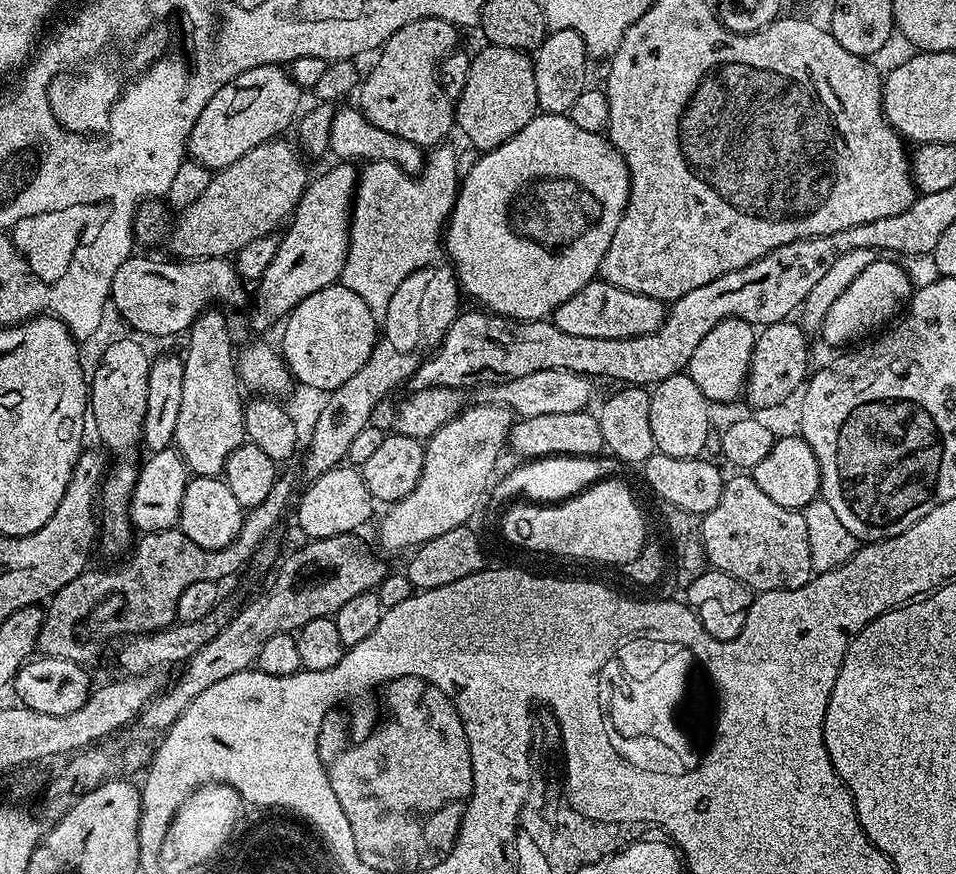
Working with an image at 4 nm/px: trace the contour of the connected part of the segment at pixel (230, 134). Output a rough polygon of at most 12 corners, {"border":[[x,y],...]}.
{"border":[[287,67],[223,84],[187,155],[219,170],[277,139],[301,111]]}

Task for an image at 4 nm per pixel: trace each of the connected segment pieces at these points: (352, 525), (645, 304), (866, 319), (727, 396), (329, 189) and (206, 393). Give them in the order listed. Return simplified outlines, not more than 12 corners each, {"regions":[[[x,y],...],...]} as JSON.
{"regions":[[[331,468],[296,510],[309,540],[355,533],[372,516],[363,471]],[[597,278],[550,319],[578,338],[657,332],[665,301]],[[877,258],[830,306],[822,337],[848,346],[907,305],[912,280]],[[738,318],[698,342],[686,375],[707,400],[741,399],[757,335]],[[358,168],[309,179],[258,281],[252,324],[339,281]],[[228,320],[186,333],[174,447],[220,476],[244,434]]]}

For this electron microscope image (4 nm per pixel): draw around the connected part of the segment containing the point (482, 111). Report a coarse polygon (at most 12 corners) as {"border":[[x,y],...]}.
{"border":[[485,45],[454,106],[480,152],[539,111],[531,55]]}

